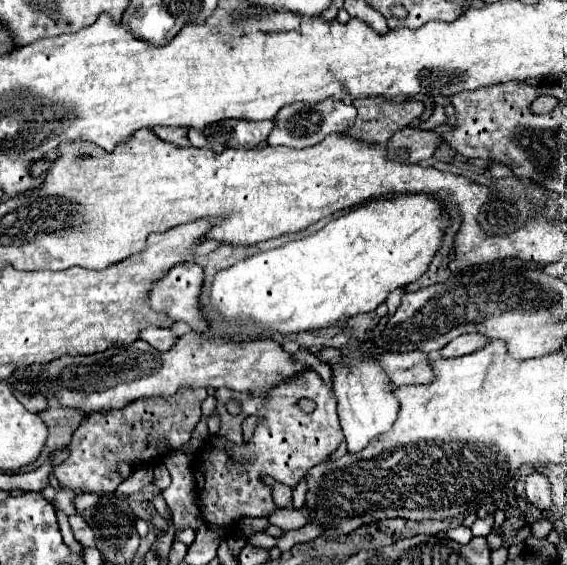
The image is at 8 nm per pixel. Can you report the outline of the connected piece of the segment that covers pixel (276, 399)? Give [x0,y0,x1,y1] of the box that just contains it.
[192,370,344,530]

